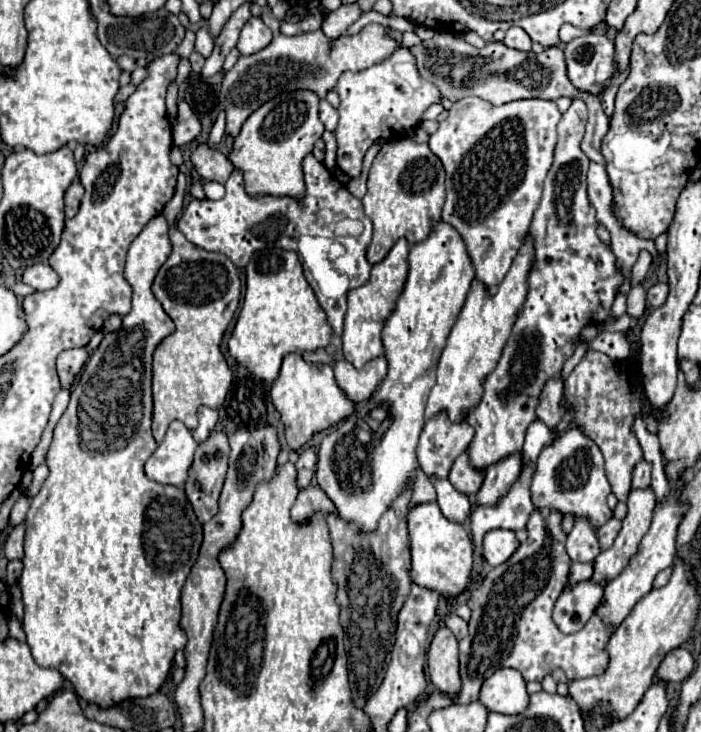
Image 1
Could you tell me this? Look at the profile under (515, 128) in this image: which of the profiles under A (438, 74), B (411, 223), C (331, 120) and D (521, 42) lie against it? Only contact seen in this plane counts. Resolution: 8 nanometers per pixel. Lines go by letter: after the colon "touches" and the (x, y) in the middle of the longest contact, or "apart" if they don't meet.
A: touches (505, 102)
B: touches (445, 176)
C: apart
D: apart

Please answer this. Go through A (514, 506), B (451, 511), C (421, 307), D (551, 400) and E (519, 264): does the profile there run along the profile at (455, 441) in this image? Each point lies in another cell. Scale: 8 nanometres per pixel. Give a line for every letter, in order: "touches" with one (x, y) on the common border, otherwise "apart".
A: apart
B: touches (438, 476)
C: touches (416, 453)
D: apart
E: touches (447, 415)

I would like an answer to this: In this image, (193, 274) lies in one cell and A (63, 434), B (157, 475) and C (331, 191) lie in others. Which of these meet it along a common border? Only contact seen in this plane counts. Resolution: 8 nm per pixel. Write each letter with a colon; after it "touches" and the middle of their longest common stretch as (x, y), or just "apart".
A: touches (165, 336)
B: touches (170, 423)
C: touches (204, 248)

